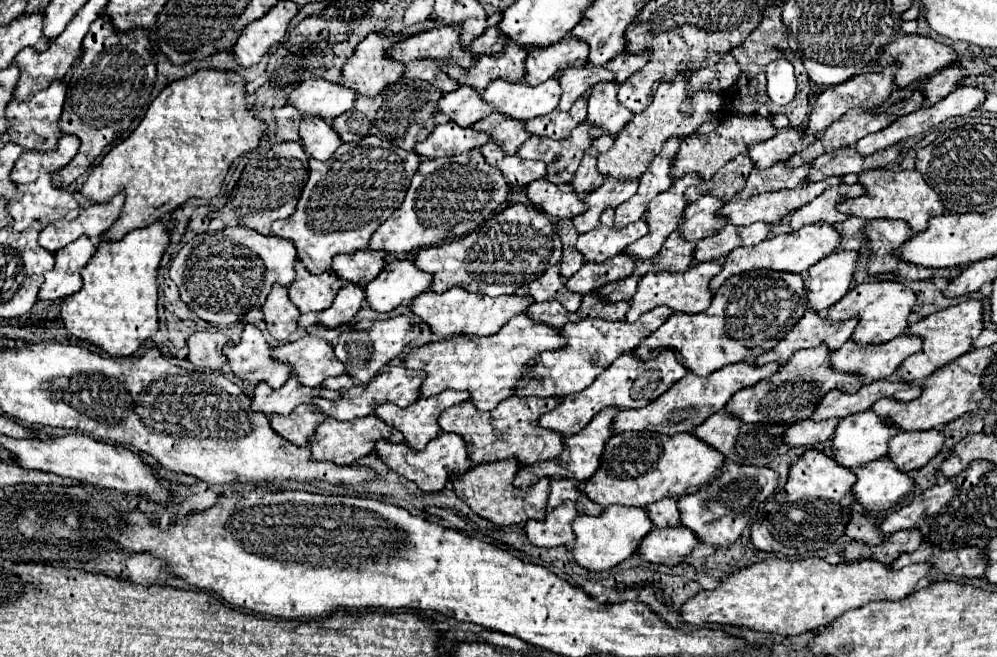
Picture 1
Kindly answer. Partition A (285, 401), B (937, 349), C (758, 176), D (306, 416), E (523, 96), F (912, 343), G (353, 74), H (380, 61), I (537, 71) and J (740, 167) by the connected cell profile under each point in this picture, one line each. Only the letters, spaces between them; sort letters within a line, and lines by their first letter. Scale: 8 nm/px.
A
B
C
D
E
F
G H
I
J

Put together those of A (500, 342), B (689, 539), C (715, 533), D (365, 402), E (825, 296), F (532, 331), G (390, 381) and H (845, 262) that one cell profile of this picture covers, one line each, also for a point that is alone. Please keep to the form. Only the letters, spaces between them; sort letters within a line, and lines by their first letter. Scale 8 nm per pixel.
A F
B
C
D G
E H

